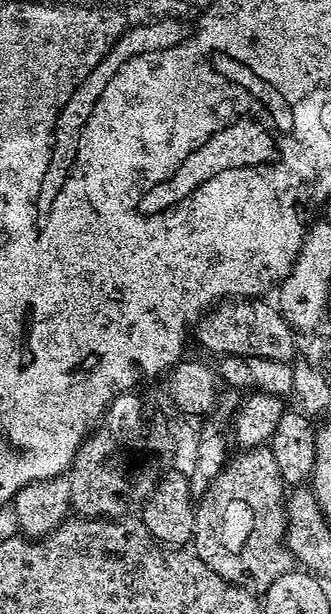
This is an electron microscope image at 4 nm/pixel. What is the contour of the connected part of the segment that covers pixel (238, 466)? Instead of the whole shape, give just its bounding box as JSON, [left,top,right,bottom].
[191,444,294,592]

